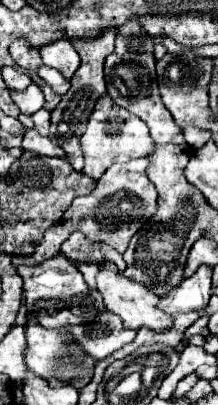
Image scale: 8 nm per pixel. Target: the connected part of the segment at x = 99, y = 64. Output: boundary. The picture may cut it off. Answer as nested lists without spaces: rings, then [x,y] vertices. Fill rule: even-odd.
[[[105,29],[93,41],[73,41],[73,47],[81,57],[81,67],[71,77],[71,89],[61,97],[61,103],[51,113],[49,137],[51,137],[51,141],[55,141],[55,145],[59,145],[65,151],[67,161],[75,171],[83,169],[83,153],[79,149],[79,137],[83,135],[83,129],[85,129],[85,125],[89,121],[89,115],[91,115],[91,109],[95,107],[97,97],[105,93],[103,63],[105,63],[105,57],[113,49],[113,41],[115,41],[115,29]]]

